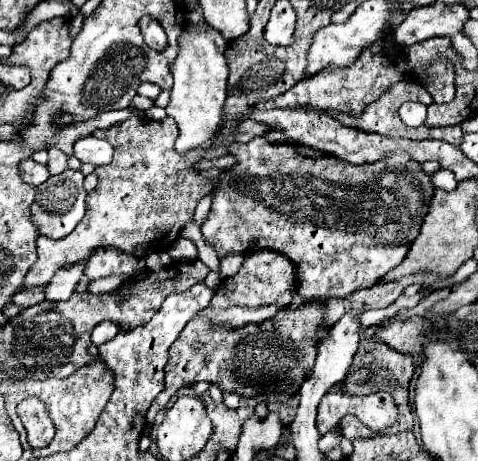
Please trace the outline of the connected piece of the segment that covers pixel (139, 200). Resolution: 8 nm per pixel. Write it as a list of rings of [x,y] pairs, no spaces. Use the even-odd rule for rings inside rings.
[[[132,115],[92,135],[106,139],[114,147],[114,159],[108,165],[96,167],[98,185],[88,193],[84,221],[60,241],[52,241],[50,237],[36,239],[38,259],[24,277],[24,289],[46,285],[60,267],[84,261],[96,247],[112,245],[134,257],[146,257],[172,247],[182,227],[192,219],[198,201],[214,189],[200,171],[192,169],[192,165],[202,159],[202,149],[184,155],[176,153],[176,121],[172,121],[172,117],[152,121]]]

